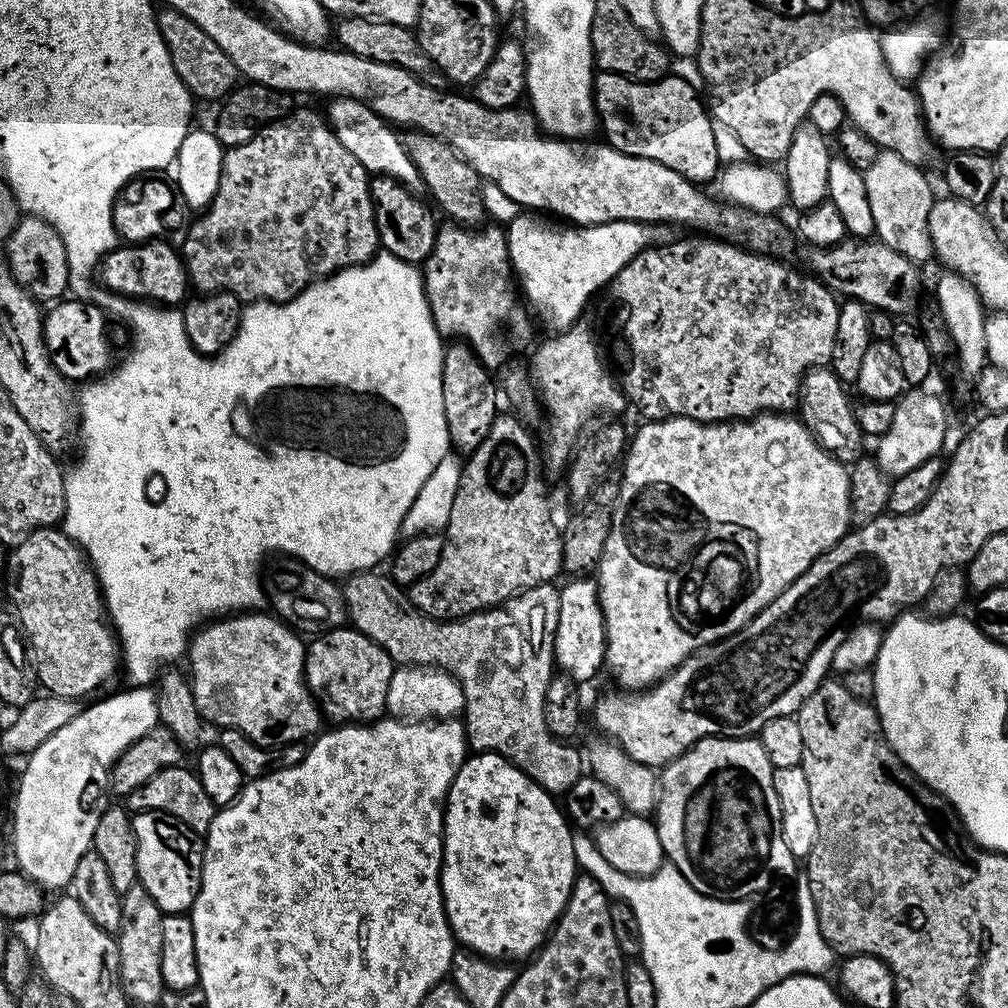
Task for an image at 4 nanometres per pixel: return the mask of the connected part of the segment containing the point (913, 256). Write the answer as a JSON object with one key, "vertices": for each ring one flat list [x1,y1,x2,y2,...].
{"vertices":[[880,150,869,169,864,170,866,198,869,199,873,214,875,235,880,243,893,248,907,260,921,262,932,260,932,239,928,223,934,203,932,188,928,180,911,164,907,155]]}

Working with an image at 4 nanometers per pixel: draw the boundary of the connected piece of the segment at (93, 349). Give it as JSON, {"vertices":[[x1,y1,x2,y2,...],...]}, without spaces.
{"vertices":[[80,298,68,299,53,303,49,307,52,309,43,313,43,345,52,364,65,379,69,382,87,382,113,367,112,348,108,345,109,321,99,304]]}

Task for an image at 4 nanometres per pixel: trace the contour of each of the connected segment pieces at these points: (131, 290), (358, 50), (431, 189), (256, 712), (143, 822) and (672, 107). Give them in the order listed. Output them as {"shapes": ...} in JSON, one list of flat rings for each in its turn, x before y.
{"shapes":[[[157,238,136,245,128,244,126,248,118,246,112,249,98,266,101,285,117,295,131,299,142,299,164,306,183,303,187,297,186,290,189,291,190,288,187,269,179,251,175,251,166,241,167,239]],[[346,16,337,19,335,23,337,40,335,43,343,51,352,52,362,58,370,58,374,62,386,62,390,66,402,66,402,70,414,74,421,82,431,88,444,90,449,87,448,77,429,58,426,50,422,50,412,28,403,28,385,20,369,20,366,16]],[[408,130,402,136,408,157,414,162,422,178,426,192,432,195,431,203,445,212,449,221,465,226,480,226,485,223,484,192,480,189,482,177,462,157,438,136]],[[253,610,229,614,205,623,193,635,186,660,192,663,190,683,201,713,208,718,213,716,215,723,220,726,231,726,238,731,248,728,255,744,272,750,277,747,275,744,287,746,315,737,321,731,322,709,304,683,305,641,300,641,285,621,275,615,263,616,264,614,263,611]],[[142,812,131,817,137,842,137,877,148,880,144,888,158,902,161,913,183,913,191,909,200,886,204,865,204,840,178,818,165,812]],[[600,72,594,80,594,103,599,131,604,131,604,136,608,139,605,140,607,147,616,148,622,154,662,162,662,166,670,166,670,170,693,182,711,181,721,167,722,148,720,144,716,145,717,129,701,93,697,92,675,74,669,74,663,80,650,84,641,84,639,80,628,80,613,72]]]}

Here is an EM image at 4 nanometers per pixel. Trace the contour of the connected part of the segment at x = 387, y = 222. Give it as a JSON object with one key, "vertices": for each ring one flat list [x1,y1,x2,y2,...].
{"vertices":[[377,175,371,181,371,186,376,229,380,235,380,248,394,254,394,258,407,264,423,265,424,259,434,250,438,231,438,220,432,217,433,209,427,203,424,205,416,197,419,195,413,194,399,180,391,176]]}

